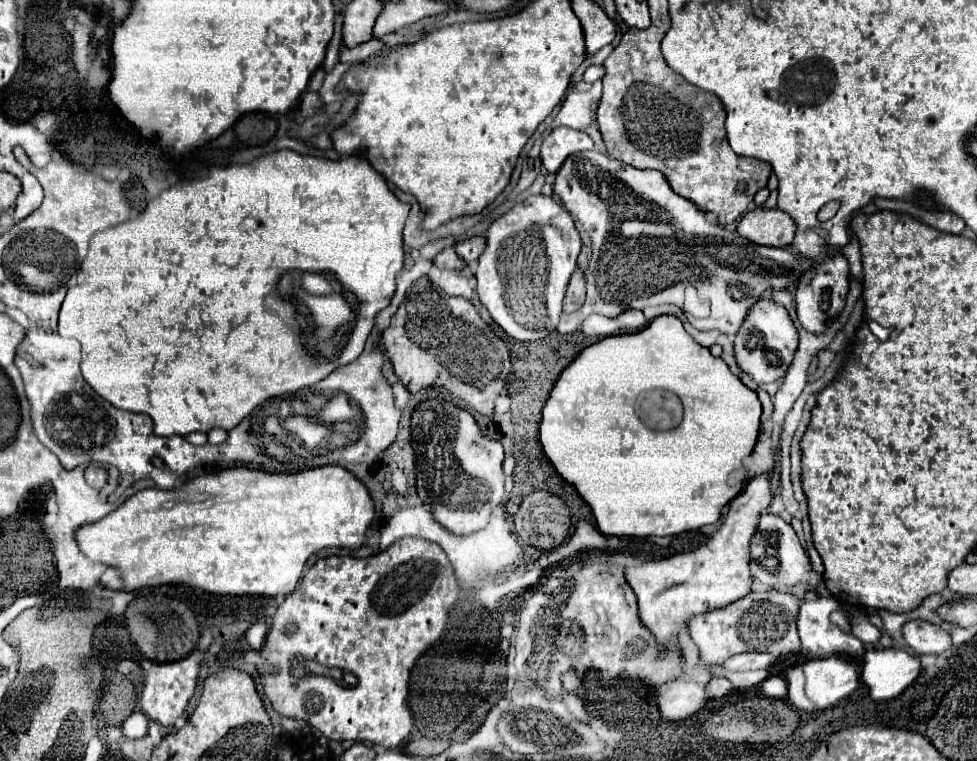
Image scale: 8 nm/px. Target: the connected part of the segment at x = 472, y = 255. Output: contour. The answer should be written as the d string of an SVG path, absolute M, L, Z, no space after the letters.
M473 236L473 238L469 238L469 240L459 242L459 244L455 246L455 252L457 252L465 262L475 262L475 260L479 260L481 252L485 250L485 246L487 246L487 240L485 240L483 236Z

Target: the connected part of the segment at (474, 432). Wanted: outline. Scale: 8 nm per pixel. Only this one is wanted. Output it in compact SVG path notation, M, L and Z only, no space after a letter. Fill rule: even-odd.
M437 398L421 404L411 418L411 436L417 456L417 492L433 506L435 520L455 534L471 534L487 524L487 518L503 498L503 448L485 438L475 418Z

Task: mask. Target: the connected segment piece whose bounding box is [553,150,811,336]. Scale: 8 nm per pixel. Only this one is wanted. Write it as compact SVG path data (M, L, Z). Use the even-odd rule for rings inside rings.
M595 150L571 154L555 176L553 192L581 224L593 248L593 256L585 274L587 300L577 312L561 316L561 322L557 326L559 334L575 332L589 314L617 318L629 308L643 310L647 306L679 306L679 302L683 302L681 308L693 328L719 330L733 336L739 330L749 306L753 306L761 296L771 296L773 288L781 290L791 286L799 278L799 274L809 270L811 266L809 260L795 256L785 248L759 246L741 238L737 232L707 222L705 214L693 202L673 192L661 172L637 170Z

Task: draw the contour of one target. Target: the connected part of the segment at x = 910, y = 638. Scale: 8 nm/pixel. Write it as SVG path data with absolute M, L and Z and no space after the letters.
M911 620L903 626L903 638L915 654L941 654L951 646L951 636L927 620Z

